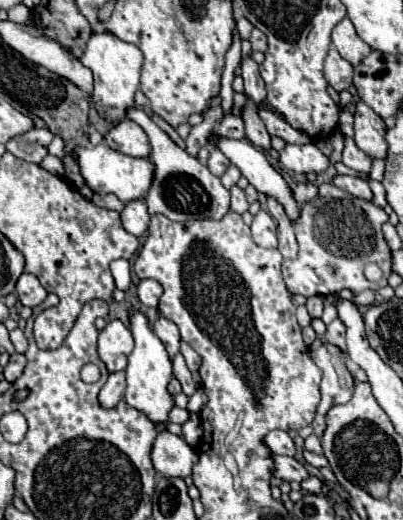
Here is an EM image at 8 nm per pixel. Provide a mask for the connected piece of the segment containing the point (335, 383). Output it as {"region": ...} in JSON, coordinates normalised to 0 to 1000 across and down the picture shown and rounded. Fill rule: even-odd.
{"region":[[[804,652],[804,663],[774,675],[779,698],[799,710],[799,737],[794,737],[794,779],[784,787],[784,802],[774,810],[774,825],[789,840],[799,840],[809,825],[809,794],[829,779],[849,779],[868,771],[878,752],[878,729],[859,710],[859,683]]]}

